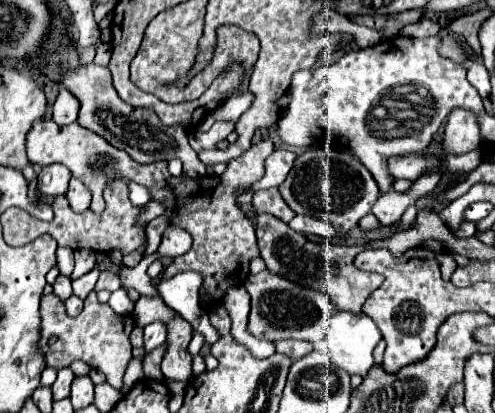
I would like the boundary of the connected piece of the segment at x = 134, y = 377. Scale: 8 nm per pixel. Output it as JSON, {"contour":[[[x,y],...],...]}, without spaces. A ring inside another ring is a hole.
{"contour":[[[134,358],[130,364],[128,364],[128,370],[124,374],[124,384],[120,388],[122,394],[126,394],[140,378],[144,378],[144,372],[142,372],[142,358]]]}

